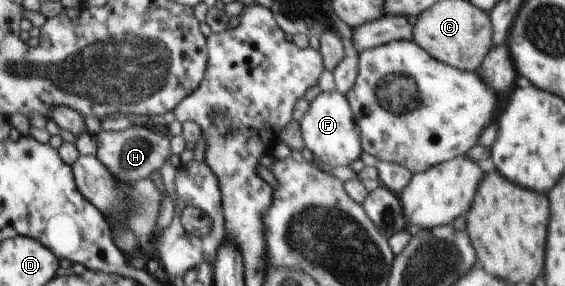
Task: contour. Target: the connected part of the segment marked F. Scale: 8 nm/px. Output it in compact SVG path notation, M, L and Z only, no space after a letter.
M339 91L322 92L309 103L307 114L300 120L301 136L305 147L309 148L314 158L321 163L350 167L350 164L360 158L363 148L359 126L355 122L355 114L349 106L346 95Z

